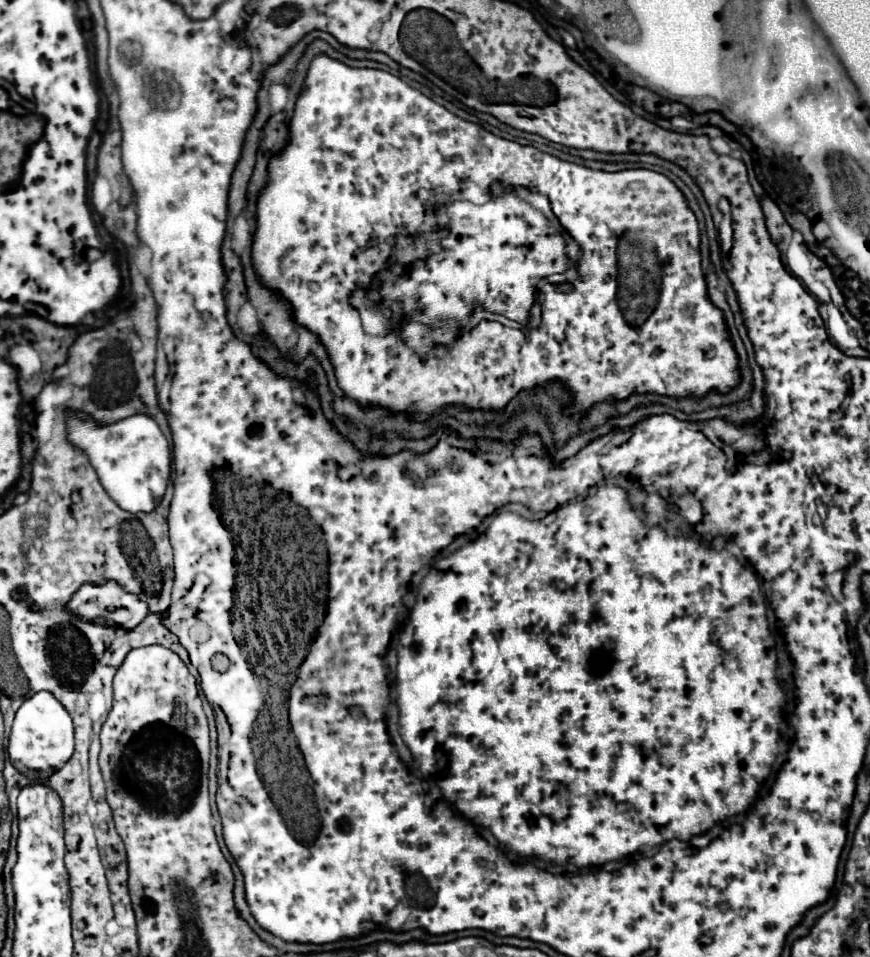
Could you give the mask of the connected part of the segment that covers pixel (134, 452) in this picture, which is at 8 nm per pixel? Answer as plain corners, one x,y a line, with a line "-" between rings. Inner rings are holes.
69,410
65,416
65,430
67,442
89,458
101,486
115,498
120,508
132,514
157,508
171,476
171,450
153,418
135,414
115,424
101,424
81,410
-
111,432
115,432
113,444
109,440

